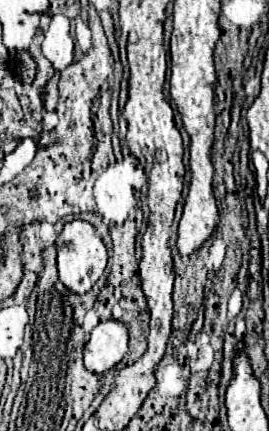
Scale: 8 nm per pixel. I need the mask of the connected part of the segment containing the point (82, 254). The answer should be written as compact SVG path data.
M74 219L64 225L64 229L60 231L60 235L56 239L56 245L58 245L58 277L60 277L60 281L74 293L86 293L98 281L98 277L104 273L106 263L108 263L108 251L106 251L102 237L94 229L94 225L90 225L88 221Z

